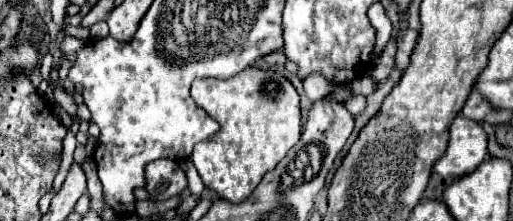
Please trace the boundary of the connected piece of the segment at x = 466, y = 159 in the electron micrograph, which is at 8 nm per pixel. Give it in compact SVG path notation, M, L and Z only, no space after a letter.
M456 116L450 124L450 142L446 152L434 162L434 172L442 178L474 172L488 156L488 138L476 120Z

